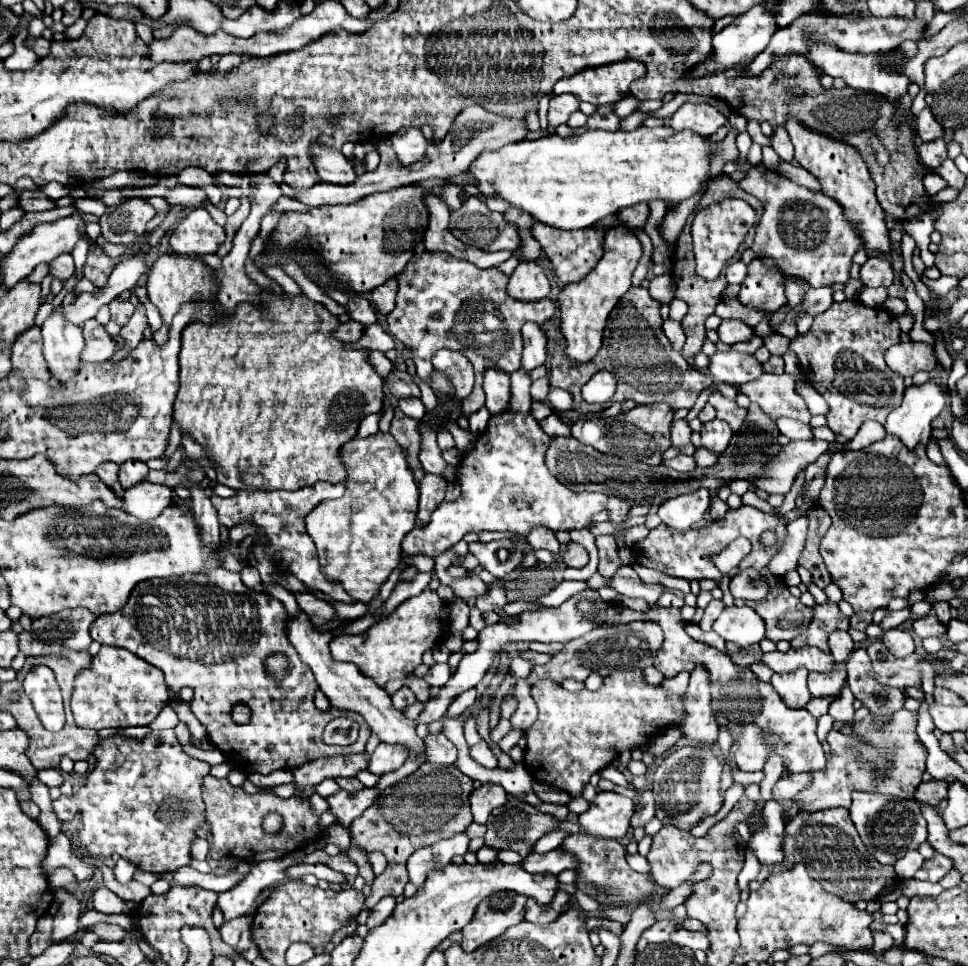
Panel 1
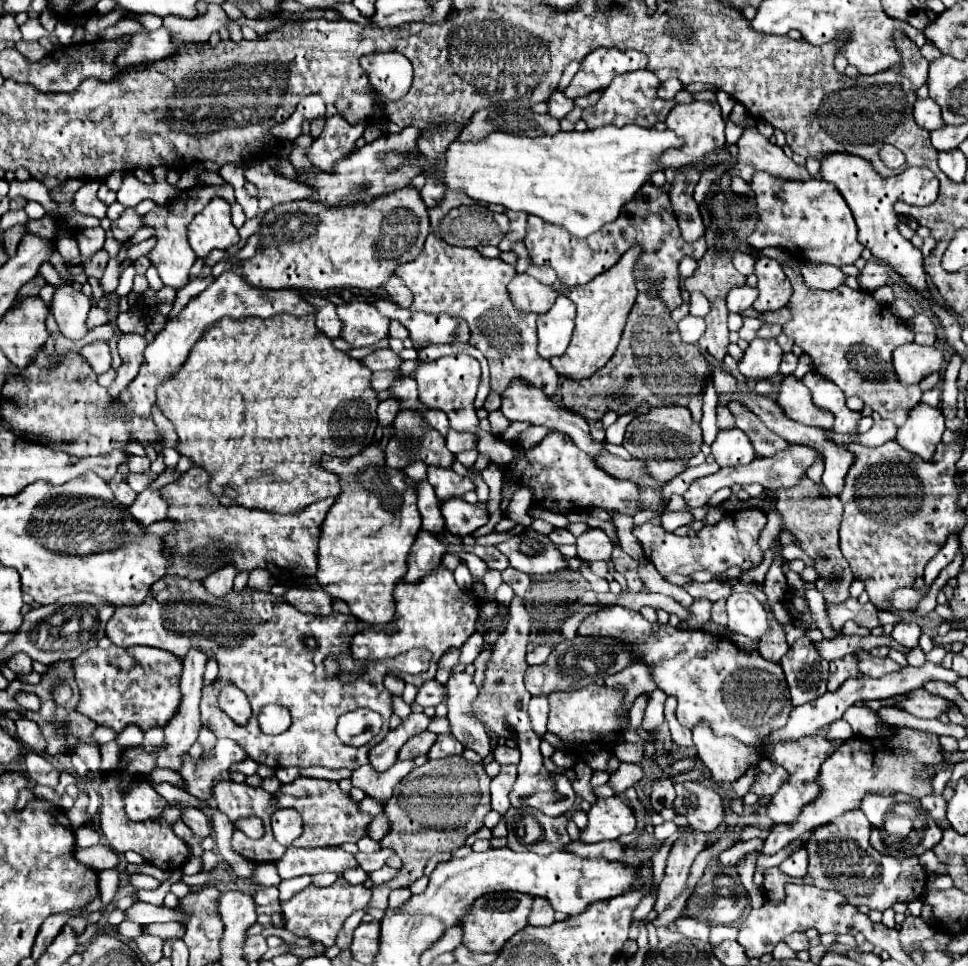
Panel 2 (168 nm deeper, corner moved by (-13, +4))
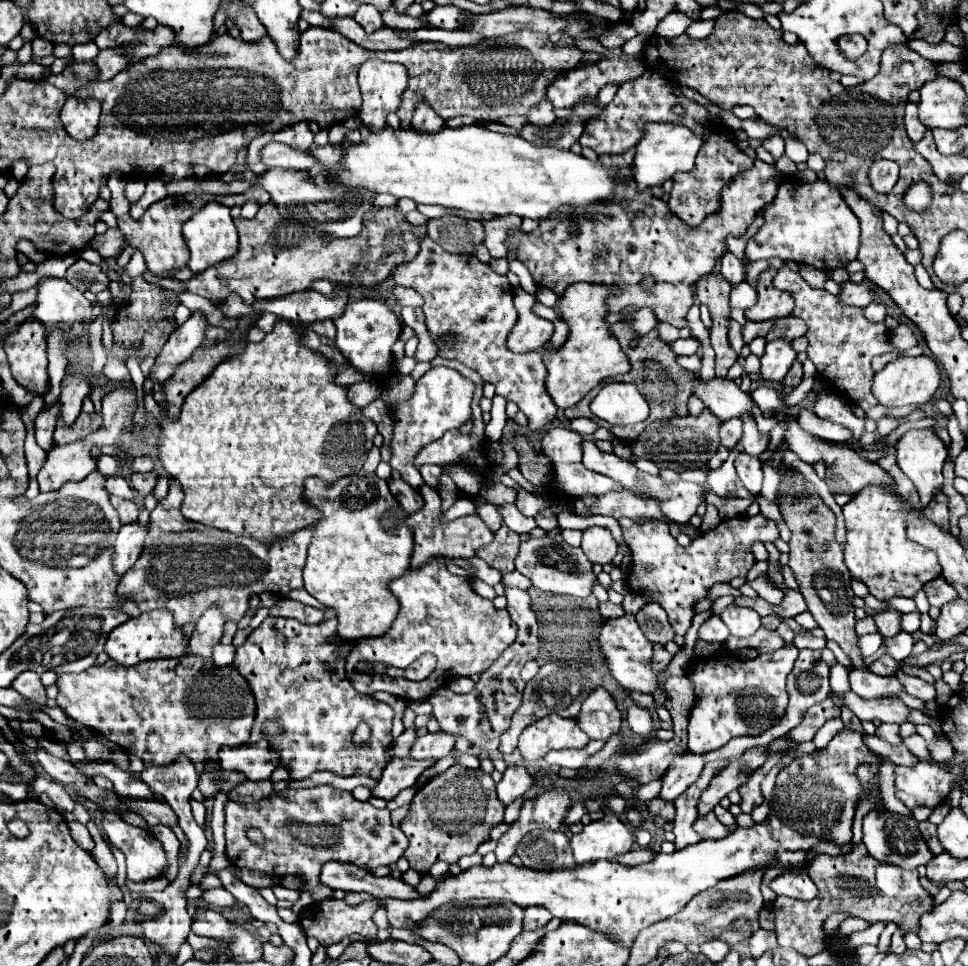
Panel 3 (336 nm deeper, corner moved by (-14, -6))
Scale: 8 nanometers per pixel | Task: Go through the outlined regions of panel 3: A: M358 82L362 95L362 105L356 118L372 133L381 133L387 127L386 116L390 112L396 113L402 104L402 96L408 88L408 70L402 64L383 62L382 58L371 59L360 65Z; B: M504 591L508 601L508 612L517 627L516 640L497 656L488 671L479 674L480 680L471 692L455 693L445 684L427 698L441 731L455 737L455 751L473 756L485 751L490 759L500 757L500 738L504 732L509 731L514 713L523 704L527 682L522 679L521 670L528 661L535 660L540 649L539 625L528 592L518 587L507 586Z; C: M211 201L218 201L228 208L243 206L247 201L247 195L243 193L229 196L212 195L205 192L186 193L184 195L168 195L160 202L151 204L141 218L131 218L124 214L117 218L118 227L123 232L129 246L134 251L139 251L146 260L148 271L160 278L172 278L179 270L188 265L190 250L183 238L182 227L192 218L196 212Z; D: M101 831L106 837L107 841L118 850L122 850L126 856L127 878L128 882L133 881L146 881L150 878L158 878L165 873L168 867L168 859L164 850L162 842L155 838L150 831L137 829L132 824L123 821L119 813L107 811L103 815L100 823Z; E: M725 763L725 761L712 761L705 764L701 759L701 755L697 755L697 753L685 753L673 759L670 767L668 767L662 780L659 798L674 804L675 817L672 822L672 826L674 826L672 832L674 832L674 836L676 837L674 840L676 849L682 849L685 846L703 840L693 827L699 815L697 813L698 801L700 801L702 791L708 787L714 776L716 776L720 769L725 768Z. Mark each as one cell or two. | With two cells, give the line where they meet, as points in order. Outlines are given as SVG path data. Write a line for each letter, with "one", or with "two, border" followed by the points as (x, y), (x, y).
A: one
B: one
C: one
D: one
E: two, border (705, 764), (698, 777), (673, 803)

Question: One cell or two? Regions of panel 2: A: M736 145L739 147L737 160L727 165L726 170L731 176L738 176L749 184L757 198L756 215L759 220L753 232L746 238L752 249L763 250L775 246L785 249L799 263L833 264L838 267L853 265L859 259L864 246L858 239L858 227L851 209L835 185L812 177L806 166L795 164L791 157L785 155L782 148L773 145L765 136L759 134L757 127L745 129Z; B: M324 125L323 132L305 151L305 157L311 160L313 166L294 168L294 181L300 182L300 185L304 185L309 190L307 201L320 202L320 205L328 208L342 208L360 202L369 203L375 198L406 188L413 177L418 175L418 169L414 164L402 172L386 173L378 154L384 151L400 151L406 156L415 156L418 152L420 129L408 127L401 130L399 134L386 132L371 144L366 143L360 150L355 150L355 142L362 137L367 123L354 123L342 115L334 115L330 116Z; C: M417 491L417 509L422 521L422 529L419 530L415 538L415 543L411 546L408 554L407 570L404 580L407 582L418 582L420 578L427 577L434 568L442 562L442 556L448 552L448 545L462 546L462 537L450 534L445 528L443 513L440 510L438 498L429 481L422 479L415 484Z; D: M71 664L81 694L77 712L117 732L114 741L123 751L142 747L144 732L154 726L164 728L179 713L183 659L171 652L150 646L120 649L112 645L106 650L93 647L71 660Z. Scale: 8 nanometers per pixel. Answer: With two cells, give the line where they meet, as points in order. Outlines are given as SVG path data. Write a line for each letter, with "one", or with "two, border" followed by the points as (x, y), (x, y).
A: two, border (812, 178), (791, 180), (759, 171), (752, 177), (751, 184)
B: two, border (354, 149), (345, 157), (339, 159), (328, 170), (313, 166)
C: two, border (445, 528), (441, 538), (427, 529), (422, 529)
D: two, border (143, 732), (135, 724), (131, 723), (118, 733)

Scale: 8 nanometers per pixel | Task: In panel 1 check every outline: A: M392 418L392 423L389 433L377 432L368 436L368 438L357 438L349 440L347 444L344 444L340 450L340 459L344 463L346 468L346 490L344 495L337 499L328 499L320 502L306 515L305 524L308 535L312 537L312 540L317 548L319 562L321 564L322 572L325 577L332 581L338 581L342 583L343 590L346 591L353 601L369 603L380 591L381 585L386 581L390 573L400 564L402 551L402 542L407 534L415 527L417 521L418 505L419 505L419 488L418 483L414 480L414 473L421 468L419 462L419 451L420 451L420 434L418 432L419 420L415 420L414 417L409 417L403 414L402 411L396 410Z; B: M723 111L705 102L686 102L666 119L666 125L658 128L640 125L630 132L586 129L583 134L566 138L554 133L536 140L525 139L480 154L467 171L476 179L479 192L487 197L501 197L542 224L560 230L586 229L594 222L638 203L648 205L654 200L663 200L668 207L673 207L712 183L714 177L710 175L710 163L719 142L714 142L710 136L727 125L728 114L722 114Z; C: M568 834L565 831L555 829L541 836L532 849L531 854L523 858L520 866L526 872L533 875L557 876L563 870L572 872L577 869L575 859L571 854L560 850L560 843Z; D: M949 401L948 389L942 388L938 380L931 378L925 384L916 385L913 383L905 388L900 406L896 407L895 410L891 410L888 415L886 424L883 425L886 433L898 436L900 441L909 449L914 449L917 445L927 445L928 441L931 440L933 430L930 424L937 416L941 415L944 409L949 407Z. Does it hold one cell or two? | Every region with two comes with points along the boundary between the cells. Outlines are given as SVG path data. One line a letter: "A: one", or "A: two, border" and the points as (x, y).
A: two, border (388, 433), (406, 452), (406, 460), (412, 471)
B: two, border (666, 125), (676, 130), (688, 128), (709, 137)
C: two, border (558, 848), (555, 847), (543, 853), (531, 853)
D: one

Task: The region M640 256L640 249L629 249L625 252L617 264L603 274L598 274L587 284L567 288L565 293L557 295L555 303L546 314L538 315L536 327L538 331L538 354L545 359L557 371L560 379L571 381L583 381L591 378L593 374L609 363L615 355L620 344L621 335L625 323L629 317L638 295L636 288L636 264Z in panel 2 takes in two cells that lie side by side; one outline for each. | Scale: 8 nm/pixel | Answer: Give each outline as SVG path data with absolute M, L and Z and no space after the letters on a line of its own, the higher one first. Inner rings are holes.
M629 249L628 252L625 252L625 254L621 256L617 264L609 270L606 270L606 272L603 272L603 274L598 274L590 282L587 282L587 284L567 288L565 295L567 295L576 306L575 325L571 343L569 343L563 355L549 359L549 363L553 366L554 370L557 371L557 375L561 380L583 381L591 378L600 368L608 364L611 357L615 355L615 351L617 351L617 347L620 344L625 323L627 323L629 313L633 305L635 305L638 295L634 271L636 271L639 256L640 249Z
M565 293L557 295L546 314L538 315L538 354L545 359L563 355L574 331L576 306Z

